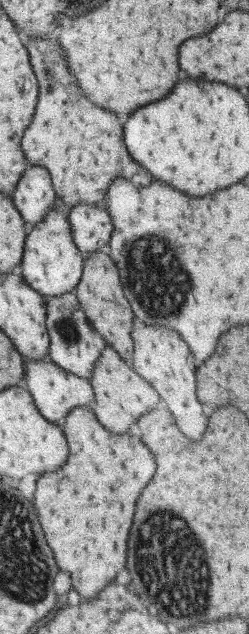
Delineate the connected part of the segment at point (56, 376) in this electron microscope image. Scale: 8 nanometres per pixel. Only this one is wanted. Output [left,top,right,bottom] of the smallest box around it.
[24,357,95,427]

